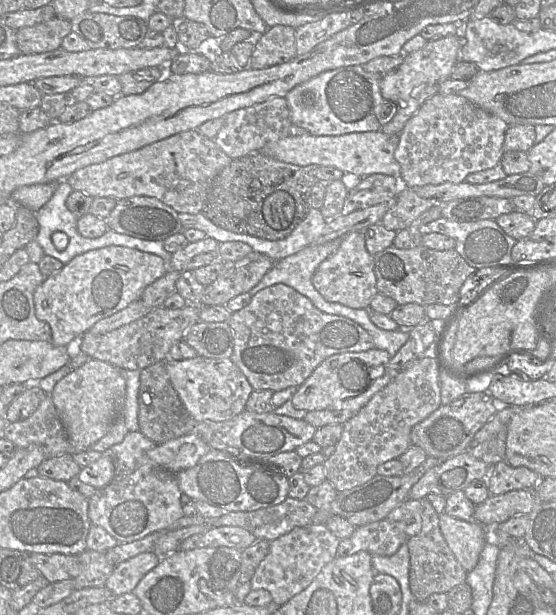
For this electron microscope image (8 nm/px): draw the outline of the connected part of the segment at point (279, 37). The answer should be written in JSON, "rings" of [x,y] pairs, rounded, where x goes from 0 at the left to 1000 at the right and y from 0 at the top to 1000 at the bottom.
{"rings":[[[514,41],[482,44],[457,73],[450,111],[475,112],[534,91],[531,47]]]}

